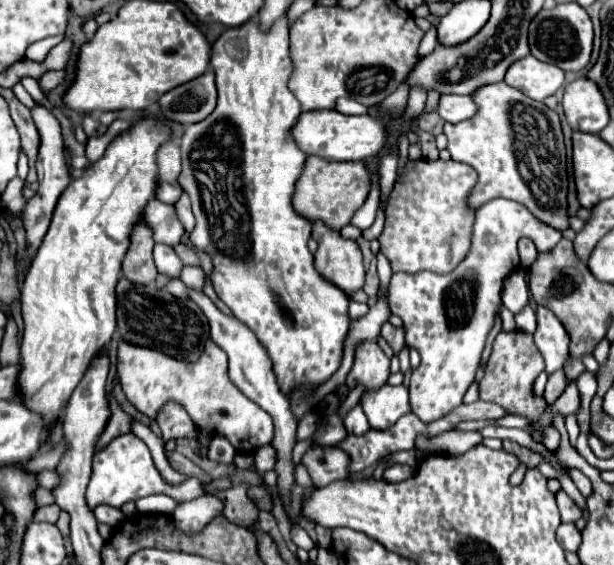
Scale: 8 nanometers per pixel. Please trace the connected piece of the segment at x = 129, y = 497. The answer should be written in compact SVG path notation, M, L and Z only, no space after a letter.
M135 434L117 436L115 440L111 440L105 448L101 448L93 456L93 474L91 474L91 482L87 486L87 494L85 494L87 506L91 510L99 504L121 508L125 502L135 502L139 498L153 496L153 494L171 494L171 498L177 504L181 504L181 502L189 502L189 500L203 496L205 490L203 490L203 484L195 478L191 478L179 486L165 484L151 460L151 452L149 452L147 444L141 438L137 438Z

